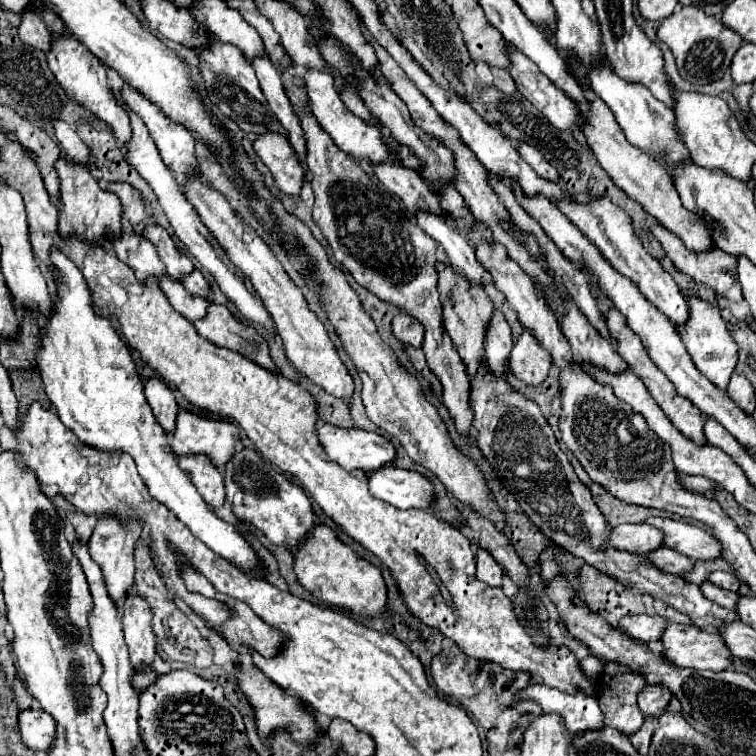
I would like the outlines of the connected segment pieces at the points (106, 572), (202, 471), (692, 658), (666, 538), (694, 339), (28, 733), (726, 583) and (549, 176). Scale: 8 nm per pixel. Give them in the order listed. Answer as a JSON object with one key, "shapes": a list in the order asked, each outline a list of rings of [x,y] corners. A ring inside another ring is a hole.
{"shapes":[[[[99,519],[97,527],[95,527],[95,531],[87,543],[89,555],[101,567],[107,593],[115,605],[121,605],[125,601],[125,597],[129,595],[129,589],[133,585],[133,575],[135,575],[133,549],[135,549],[137,539],[139,539],[139,529],[119,529],[119,525],[115,525],[115,521]]],[[[179,457],[179,467],[183,473],[191,477],[199,495],[207,501],[207,505],[211,505],[211,509],[223,507],[223,475],[211,465],[211,461],[207,461],[207,457]]],[[[667,625],[661,643],[665,647],[665,659],[679,667],[723,671],[733,665],[731,651],[723,639],[693,625]]],[[[649,517],[645,523],[655,525],[659,531],[663,531],[663,545],[669,549],[675,549],[689,559],[715,559],[721,555],[721,545],[715,541],[715,537],[709,531],[703,531],[695,525],[665,519],[665,517]]],[[[689,299],[689,321],[679,329],[679,335],[687,347],[687,353],[691,355],[695,367],[719,389],[727,389],[727,383],[737,367],[737,343],[729,335],[725,321],[719,315],[719,309],[713,307],[707,301],[701,299]]],[[[27,709],[19,713],[19,733],[25,747],[47,751],[55,733],[55,721],[51,721],[51,717],[45,715],[41,709]]],[[[715,571],[709,575],[709,581],[721,589],[729,589],[729,591],[737,591],[739,589],[739,579],[731,573],[725,571]]],[[[521,143],[519,145],[519,155],[521,155],[521,159],[539,175],[539,177],[543,177],[543,179],[547,179],[547,181],[559,181],[559,171],[551,165],[551,163],[547,163],[545,159],[543,159],[543,155],[535,149],[535,147],[531,147],[531,145],[527,145],[527,143]]]]}

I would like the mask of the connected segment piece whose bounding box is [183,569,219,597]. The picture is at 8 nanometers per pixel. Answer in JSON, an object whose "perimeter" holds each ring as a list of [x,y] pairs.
{"perimeter":[[[183,569],[183,579],[185,579],[187,589],[201,593],[205,597],[219,597],[219,593],[215,593],[213,585],[201,573],[195,573],[193,569]]]}

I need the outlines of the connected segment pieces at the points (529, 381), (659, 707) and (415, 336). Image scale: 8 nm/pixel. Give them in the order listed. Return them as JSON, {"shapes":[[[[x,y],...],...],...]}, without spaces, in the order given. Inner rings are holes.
{"shapes":[[[[523,331],[519,341],[515,343],[511,357],[509,357],[511,373],[523,381],[525,385],[537,387],[541,385],[551,369],[551,357],[545,349],[537,345],[529,331]]],[[[645,685],[645,689],[639,693],[637,701],[639,701],[639,709],[643,713],[643,717],[651,717],[651,719],[659,719],[663,715],[663,711],[667,709],[669,705],[669,699],[673,695],[669,693],[669,689],[663,689],[663,687],[651,687],[651,685]]],[[[399,313],[393,319],[393,335],[403,343],[411,347],[423,345],[423,327],[407,313]]]]}

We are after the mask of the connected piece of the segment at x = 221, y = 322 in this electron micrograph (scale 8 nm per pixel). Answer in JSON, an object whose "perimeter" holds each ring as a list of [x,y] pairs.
{"perimeter":[[[211,303],[207,317],[203,317],[203,321],[195,321],[193,325],[199,335],[209,339],[217,347],[227,347],[231,351],[237,351],[243,357],[261,365],[263,369],[277,373],[277,367],[269,357],[269,347],[265,339],[257,333],[253,325],[235,321],[225,305]]]}

